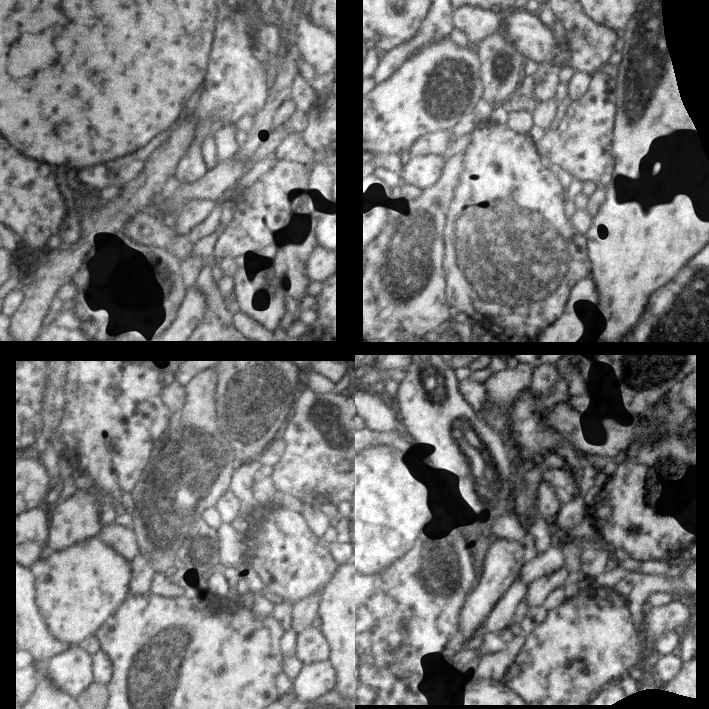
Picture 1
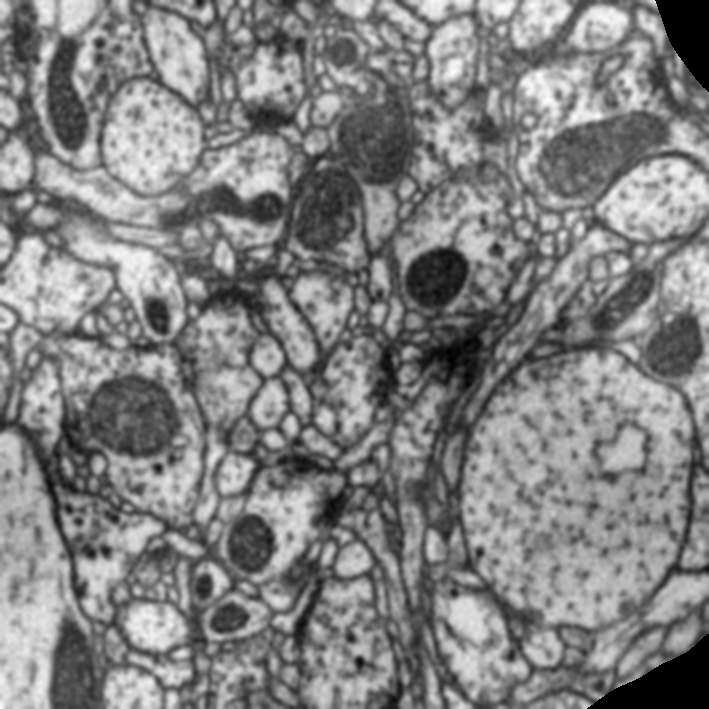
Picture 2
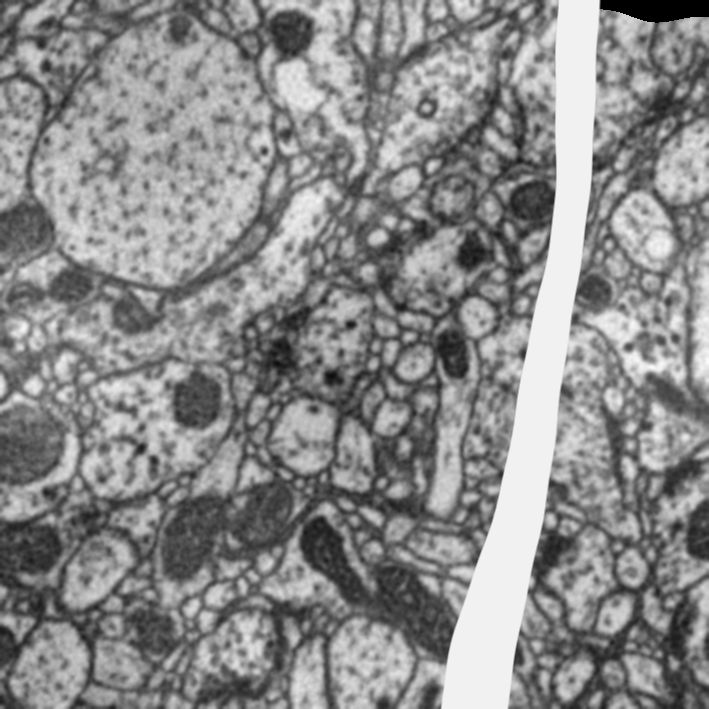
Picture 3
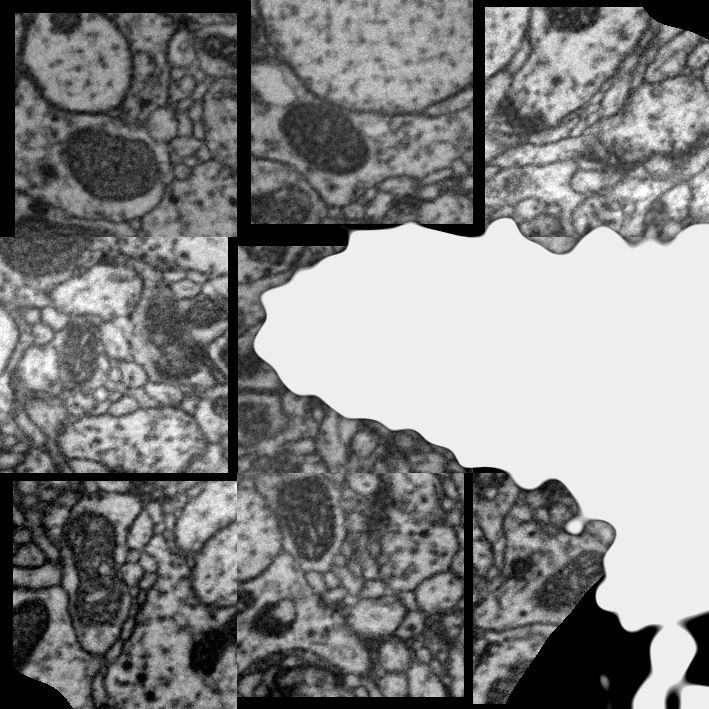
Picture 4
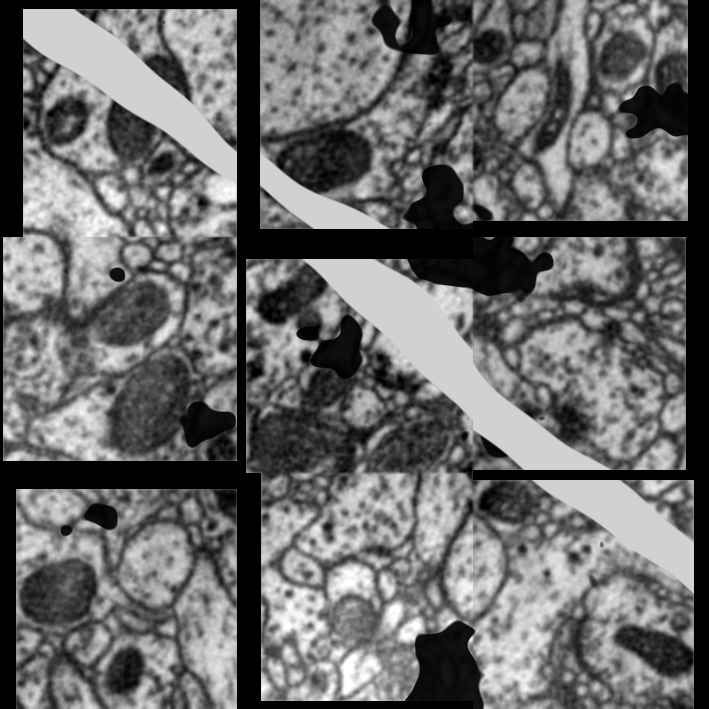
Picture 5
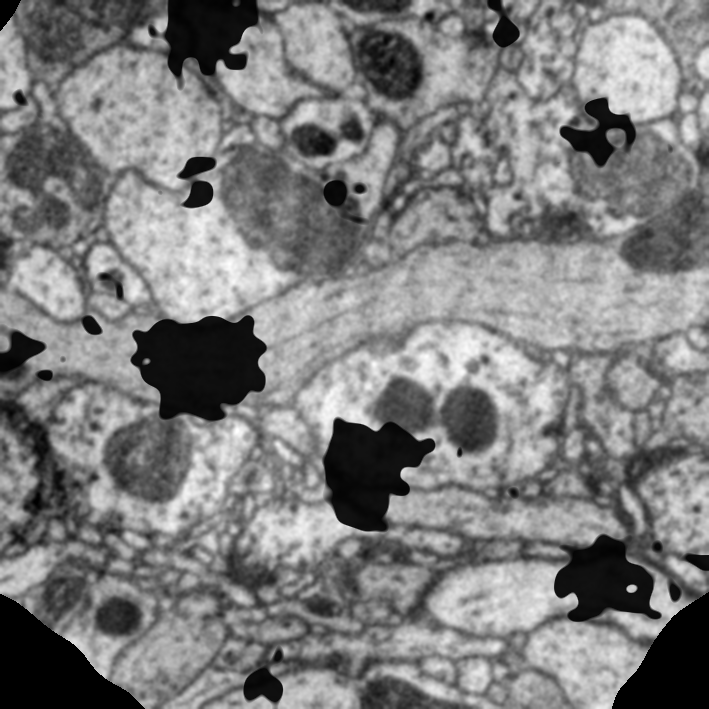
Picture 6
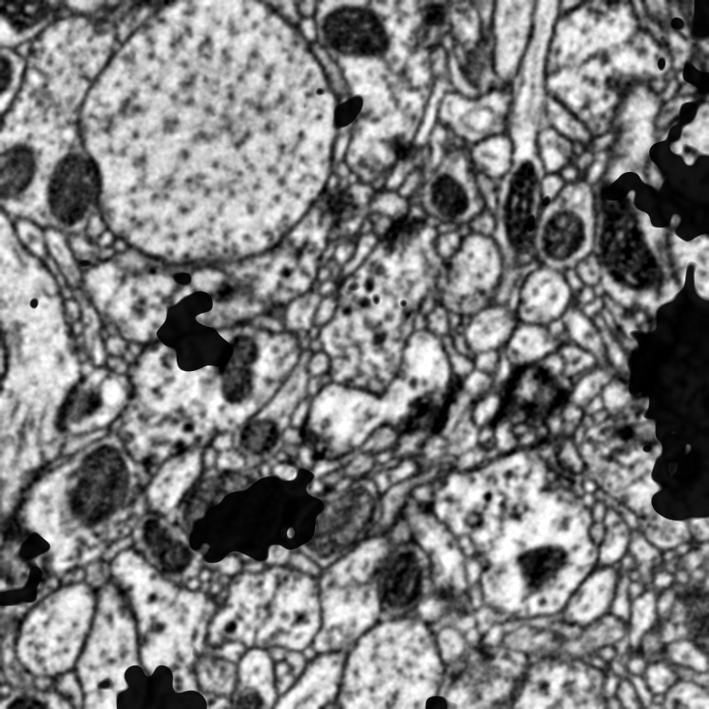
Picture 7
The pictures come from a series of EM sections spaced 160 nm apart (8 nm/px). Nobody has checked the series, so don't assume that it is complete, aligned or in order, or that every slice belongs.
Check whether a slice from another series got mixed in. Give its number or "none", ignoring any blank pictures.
6

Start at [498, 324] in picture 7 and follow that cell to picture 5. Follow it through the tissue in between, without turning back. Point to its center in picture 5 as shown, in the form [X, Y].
[526, 184]

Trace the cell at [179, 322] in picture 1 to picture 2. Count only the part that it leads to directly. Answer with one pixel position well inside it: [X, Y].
[382, 282]

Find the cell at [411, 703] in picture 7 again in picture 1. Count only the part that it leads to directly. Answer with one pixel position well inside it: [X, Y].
[374, 505]

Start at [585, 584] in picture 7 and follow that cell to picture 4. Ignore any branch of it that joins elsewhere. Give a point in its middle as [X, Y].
[368, 618]

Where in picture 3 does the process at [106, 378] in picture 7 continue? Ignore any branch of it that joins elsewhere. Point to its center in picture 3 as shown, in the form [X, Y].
[14, 462]

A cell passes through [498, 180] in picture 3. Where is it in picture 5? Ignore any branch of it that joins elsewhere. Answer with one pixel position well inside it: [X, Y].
[621, 53]

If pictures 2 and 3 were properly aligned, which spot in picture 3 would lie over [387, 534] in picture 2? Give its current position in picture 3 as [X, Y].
[341, 195]

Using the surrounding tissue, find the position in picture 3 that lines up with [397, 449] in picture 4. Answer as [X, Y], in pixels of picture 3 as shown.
[438, 496]

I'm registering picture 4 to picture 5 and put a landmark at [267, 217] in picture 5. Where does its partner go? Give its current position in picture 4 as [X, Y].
[271, 141]

